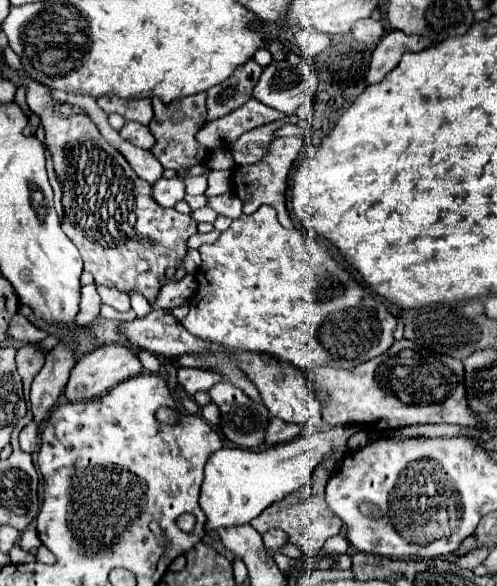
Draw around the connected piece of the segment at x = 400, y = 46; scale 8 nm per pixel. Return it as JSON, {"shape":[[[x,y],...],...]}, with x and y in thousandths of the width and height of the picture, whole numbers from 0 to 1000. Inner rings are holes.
{"shape":[[[807,51],[779,55],[759,72],[759,82],[751,89],[751,99],[746,99],[746,109],[742,109],[742,119],[730,133],[730,140],[738,147],[763,143],[803,109],[811,92],[847,89],[847,85],[855,85],[855,75],[859,72],[847,61],[819,61]]]}

